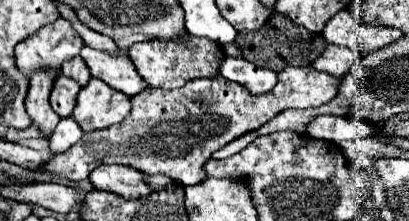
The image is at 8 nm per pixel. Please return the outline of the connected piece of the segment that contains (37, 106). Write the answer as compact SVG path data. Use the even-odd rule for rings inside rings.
M52 71L36 73L30 79L30 89L26 95L28 117L32 119L32 125L36 125L44 137L50 137L50 133L54 131L54 125L58 125L58 121L60 121L60 117L54 113L54 109L50 107L50 101L48 101L54 79L56 79L56 73L52 73Z

